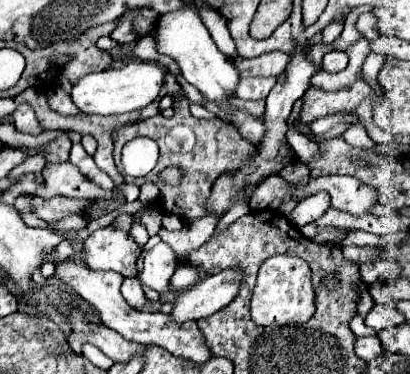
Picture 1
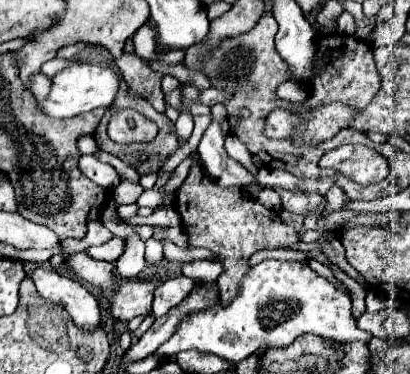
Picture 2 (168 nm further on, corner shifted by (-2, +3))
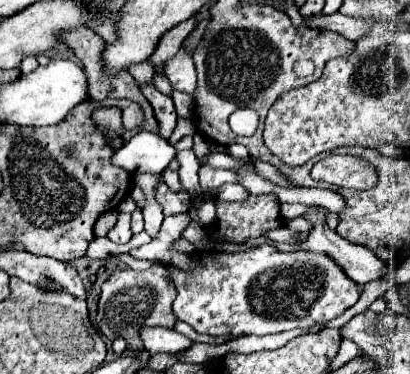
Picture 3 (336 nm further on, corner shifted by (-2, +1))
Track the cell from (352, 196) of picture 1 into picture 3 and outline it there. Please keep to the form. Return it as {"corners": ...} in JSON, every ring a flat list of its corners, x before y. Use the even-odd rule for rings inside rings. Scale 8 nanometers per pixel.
{"corners":[[209,166,199,168,199,182,203,192,213,192,215,188,227,184,227,182,239,182,239,174,231,170,213,170]]}

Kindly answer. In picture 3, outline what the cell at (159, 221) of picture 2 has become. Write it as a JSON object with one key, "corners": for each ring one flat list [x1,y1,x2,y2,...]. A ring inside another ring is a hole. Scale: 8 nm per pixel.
{"corners":[[117,210,103,213,94,226,95,237,106,237,108,232,114,227,118,216]]}

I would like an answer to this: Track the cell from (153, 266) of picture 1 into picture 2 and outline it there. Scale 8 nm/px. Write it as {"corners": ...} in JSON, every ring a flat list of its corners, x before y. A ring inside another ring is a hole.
{"corners":[[149,238,145,244,147,244,145,260,147,260,149,264,157,264,157,262,161,262,161,260,163,260,163,246,161,246,161,242,155,240,155,238]]}

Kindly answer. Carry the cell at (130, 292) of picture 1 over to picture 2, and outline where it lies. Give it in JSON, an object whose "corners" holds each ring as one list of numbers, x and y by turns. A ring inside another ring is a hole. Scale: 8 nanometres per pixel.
{"corners":[[129,234,127,236,127,248,115,264,121,278,131,278,133,280,141,274,141,270,145,268,143,254,145,254,145,242,139,238,139,234]]}

